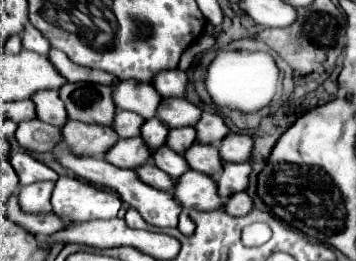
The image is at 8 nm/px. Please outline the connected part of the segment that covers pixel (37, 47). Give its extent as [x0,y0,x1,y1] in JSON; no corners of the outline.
[22,25,50,55]

